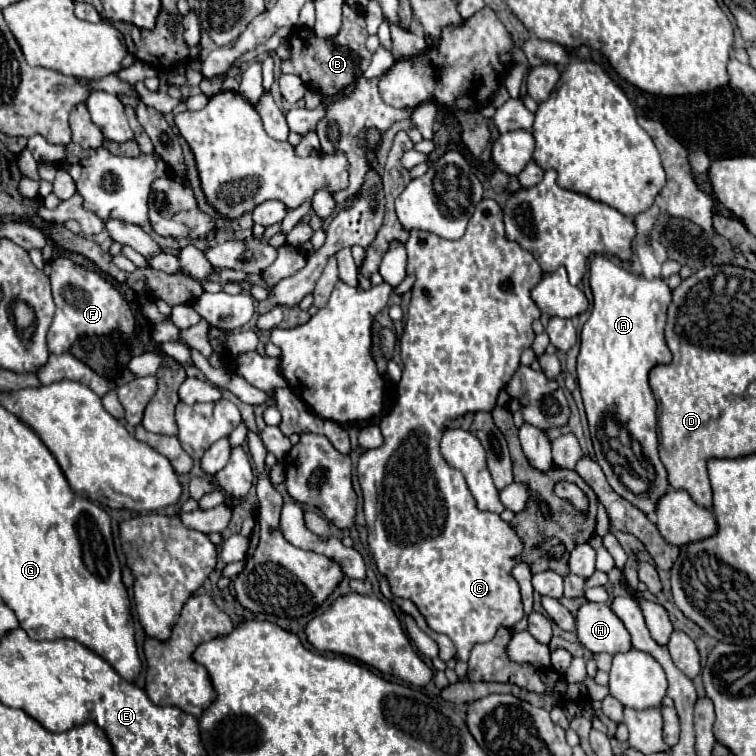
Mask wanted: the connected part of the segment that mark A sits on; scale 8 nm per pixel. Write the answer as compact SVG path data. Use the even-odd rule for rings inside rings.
M596 256L590 262L590 286L594 294L594 306L580 334L578 354L578 386L582 392L590 436L594 444L596 462L602 466L610 486L616 494L642 510L646 516L656 512L658 500L668 492L668 472L658 456L658 432L656 432L656 400L650 390L648 374L658 364L668 364L672 354L664 342L666 308L670 304L670 288L664 280L646 280L634 276L616 266L606 256Z

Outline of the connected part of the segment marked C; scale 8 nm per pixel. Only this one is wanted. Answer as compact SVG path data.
M482 200L476 206L476 212L472 214L472 218L468 222L464 238L460 238L460 240L444 240L444 238L440 238L436 234L430 234L430 232L424 232L424 230L412 230L410 238L406 242L406 252L408 252L408 272L416 274L416 282L412 286L412 300L410 300L408 314L406 314L404 334L400 338L400 356L402 356L404 370L402 370L402 378L400 378L397 386L396 406L380 422L384 444L360 454L360 458L358 458L358 480L360 480L360 488L362 488L362 496L364 496L364 516L366 516L366 528L368 528L368 544L370 544L370 550L372 550L372 556L374 556L374 562L376 562L380 574L390 582L392 594L400 596L400 598L412 600L418 606L420 614L426 618L428 626L434 632L442 632L442 634L450 636L450 640L456 644L458 658L460 660L468 660L470 650L472 650L474 644L492 640L498 628L502 628L502 626L504 628L512 628L524 616L522 596L520 596L520 584L512 576L512 568L520 562L518 556L522 556L524 544L522 544L520 536L516 534L516 530L508 522L504 522L498 514L484 512L484 510L480 510L476 506L474 496L470 494L462 472L456 470L456 468L452 468L442 458L442 454L440 454L440 440L442 440L442 432L448 428L450 420L454 420L456 416L462 416L466 412L478 412L478 410L480 412L492 412L492 408L496 406L498 392L510 382L510 378L518 370L522 350L530 348L532 340L536 336L534 330L532 330L532 322L534 322L534 318L540 316L540 308L530 298L530 292L542 280L542 270L540 270L538 262L534 260L534 256L530 252L522 250L514 240L506 238L502 210L496 204L496 200Z

